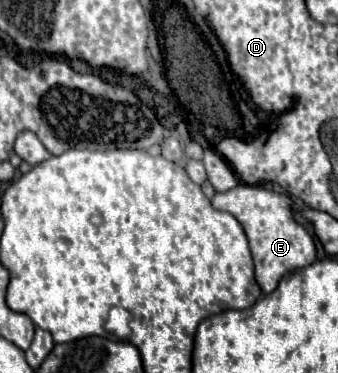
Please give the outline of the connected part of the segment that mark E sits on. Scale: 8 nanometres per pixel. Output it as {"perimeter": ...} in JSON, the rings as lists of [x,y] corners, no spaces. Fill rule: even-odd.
{"perimeter":[[[238,184],[228,192],[214,194],[212,198],[214,208],[230,212],[244,226],[254,258],[256,282],[260,284],[264,294],[272,292],[284,274],[306,268],[316,260],[316,244],[310,232],[294,220],[292,204],[294,204],[292,198],[284,192],[274,192],[262,186],[248,184]]]}

